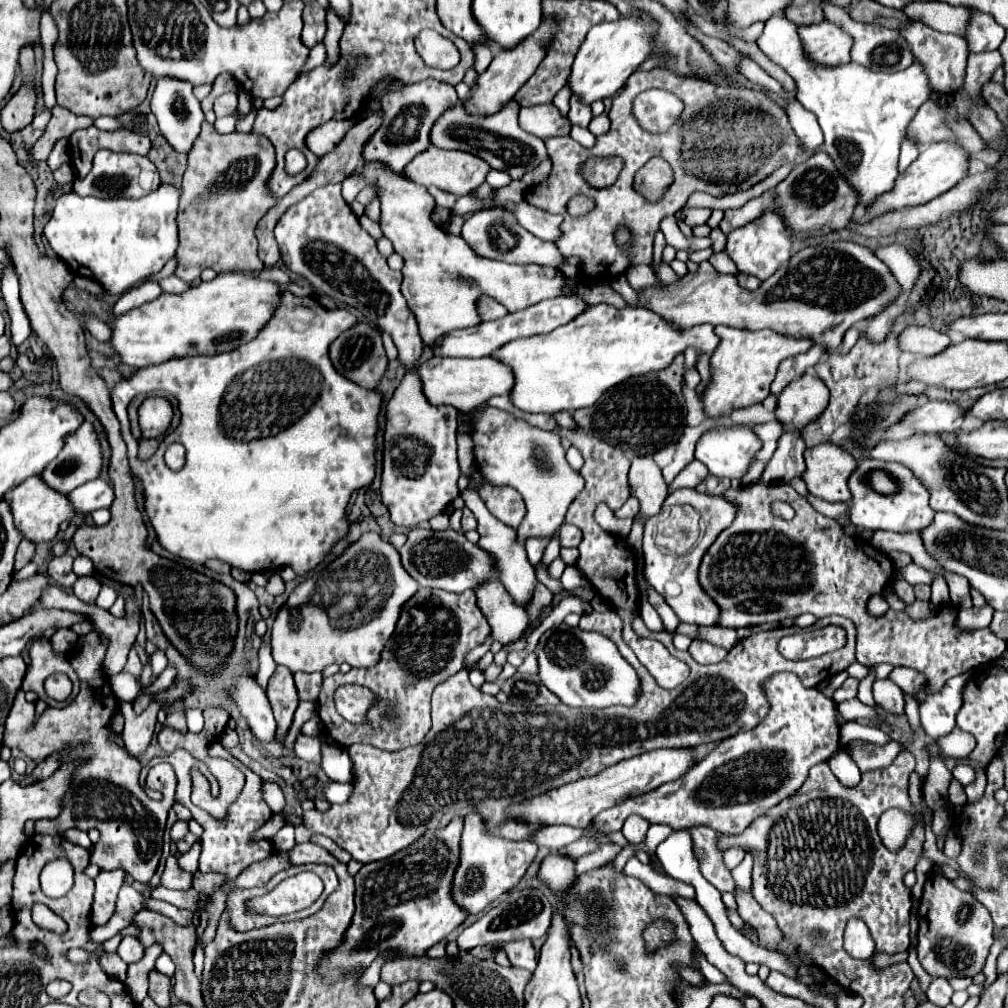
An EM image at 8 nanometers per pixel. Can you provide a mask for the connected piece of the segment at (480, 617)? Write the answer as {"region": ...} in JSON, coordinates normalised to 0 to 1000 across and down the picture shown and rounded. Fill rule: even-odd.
{"region":[[[417,583],[401,601],[399,601],[399,607],[397,607],[397,613],[395,613],[395,619],[393,619],[393,625],[389,629],[389,633],[385,635],[385,641],[381,641],[381,649],[377,653],[377,657],[373,657],[373,661],[367,661],[363,665],[355,663],[355,665],[347,665],[345,669],[331,669],[327,673],[321,673],[321,679],[319,679],[319,687],[317,687],[317,692],[315,692],[315,698],[317,698],[317,712],[321,712],[323,716],[323,710],[327,712],[329,716],[329,724],[325,724],[327,732],[335,738],[341,738],[341,742],[349,740],[349,738],[357,738],[357,736],[363,736],[365,732],[365,738],[373,740],[373,742],[379,742],[379,744],[397,744],[397,742],[403,742],[403,740],[411,740],[415,736],[421,734],[421,730],[425,728],[427,724],[427,688],[429,685],[444,675],[448,669],[452,669],[456,663],[460,663],[460,653],[466,645],[470,645],[472,641],[476,641],[482,631],[486,629],[486,621],[484,621],[484,615],[482,611],[478,609],[478,605],[474,603],[472,599],[472,593],[470,593],[470,587],[468,585],[462,585],[458,589],[448,589],[448,587],[440,587],[440,585],[425,585],[425,583]],[[339,679],[359,679],[359,681],[369,681],[369,687],[375,688],[377,696],[379,698],[387,698],[389,694],[393,694],[397,700],[401,700],[401,708],[397,716],[393,718],[387,718],[385,722],[385,716],[379,714],[379,716],[373,716],[373,712],[369,710],[369,714],[365,718],[347,718],[343,716],[337,708],[333,708],[333,702],[331,702],[331,687],[333,683],[337,683]]]}

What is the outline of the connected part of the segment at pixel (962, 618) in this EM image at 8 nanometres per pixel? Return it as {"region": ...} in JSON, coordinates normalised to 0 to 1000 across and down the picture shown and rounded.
{"region":[[[974,601],[974,603],[962,603],[960,607],[952,607],[948,613],[948,621],[954,625],[970,625],[970,623],[980,623],[984,615],[984,601]]]}

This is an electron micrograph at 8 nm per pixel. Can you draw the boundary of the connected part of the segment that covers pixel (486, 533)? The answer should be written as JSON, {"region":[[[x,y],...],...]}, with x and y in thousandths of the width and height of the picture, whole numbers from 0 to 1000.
{"region":[[[460,486],[458,492],[460,492],[462,502],[470,508],[470,512],[472,512],[472,516],[474,516],[474,528],[476,528],[474,540],[490,552],[492,563],[496,565],[496,577],[500,579],[500,583],[504,585],[504,589],[510,593],[510,597],[512,597],[514,601],[522,603],[522,599],[528,595],[528,589],[530,589],[530,583],[532,583],[534,577],[532,577],[532,567],[530,567],[530,563],[526,562],[526,558],[524,558],[524,554],[522,554],[520,542],[512,536],[512,526],[506,524],[506,522],[502,522],[502,520],[498,520],[494,514],[490,514],[490,512],[484,508],[482,500],[478,498],[478,494],[474,492],[472,486]]]}

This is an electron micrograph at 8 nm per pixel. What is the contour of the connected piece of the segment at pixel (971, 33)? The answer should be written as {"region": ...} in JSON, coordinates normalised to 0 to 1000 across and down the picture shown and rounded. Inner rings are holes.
{"region":[[[966,10],[960,32],[958,32],[960,50],[962,52],[990,50],[990,46],[996,40],[996,34],[998,34],[998,30],[982,14]]]}

